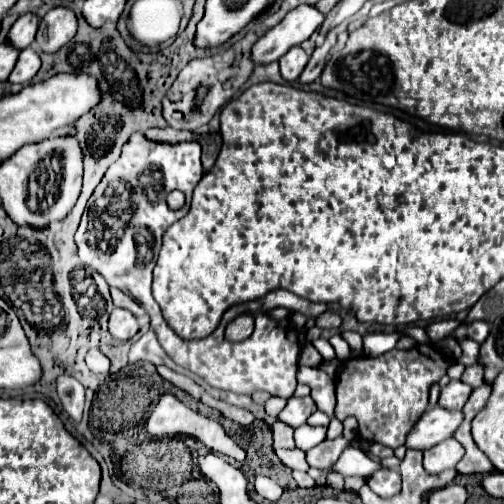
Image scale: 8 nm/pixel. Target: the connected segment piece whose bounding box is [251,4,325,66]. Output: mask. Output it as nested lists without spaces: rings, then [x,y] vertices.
[[[297,6],[251,46],[251,62],[255,66],[277,62],[283,54],[287,54],[289,48],[299,46],[303,40],[307,40],[323,20],[323,14],[313,6]]]

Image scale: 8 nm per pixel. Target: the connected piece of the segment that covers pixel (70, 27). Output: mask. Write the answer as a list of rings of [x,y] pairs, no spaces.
[[[53,8],[39,22],[35,42],[39,52],[59,52],[77,32],[77,18],[69,8]]]

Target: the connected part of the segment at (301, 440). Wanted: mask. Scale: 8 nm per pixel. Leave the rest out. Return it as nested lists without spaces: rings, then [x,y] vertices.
[[[303,424],[299,430],[295,430],[295,442],[297,442],[297,448],[299,448],[299,450],[305,450],[305,452],[311,450],[313,446],[317,446],[319,442],[325,440],[325,432],[327,432],[327,428]]]

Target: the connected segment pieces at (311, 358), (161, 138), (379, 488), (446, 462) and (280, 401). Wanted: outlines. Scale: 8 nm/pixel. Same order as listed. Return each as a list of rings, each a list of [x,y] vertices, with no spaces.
[[[305,342],[301,348],[301,356],[299,356],[299,364],[303,366],[317,366],[319,362],[319,352],[315,350],[315,346],[311,342]]]
[[[151,128],[145,132],[147,140],[155,140],[155,142],[167,142],[167,144],[177,144],[177,142],[183,142],[183,140],[195,140],[193,138],[193,132],[187,132],[187,130],[173,130],[173,128]]]
[[[383,468],[383,470],[375,472],[371,478],[367,478],[367,484],[371,486],[371,490],[377,496],[391,498],[391,496],[399,494],[399,490],[401,490],[401,476],[399,476],[397,470]]]
[[[447,438],[439,446],[433,446],[423,452],[423,456],[425,456],[423,466],[427,472],[439,474],[443,470],[455,468],[455,464],[463,458],[463,454],[465,454],[463,446],[455,438]]]
[[[269,398],[267,402],[265,402],[265,412],[269,414],[269,416],[275,416],[277,418],[277,414],[285,408],[287,400],[283,398]]]

